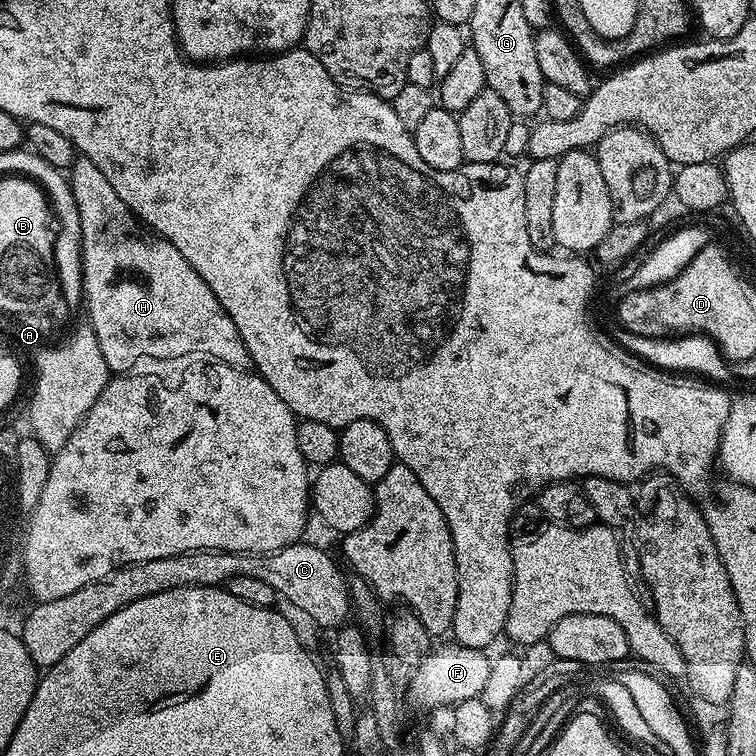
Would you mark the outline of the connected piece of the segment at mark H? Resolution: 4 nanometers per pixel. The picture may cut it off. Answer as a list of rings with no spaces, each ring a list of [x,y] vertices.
[[[83,158],[73,160],[70,169],[70,183],[72,193],[74,194],[74,202],[78,206],[78,218],[82,222],[82,238],[84,239],[84,295],[88,299],[88,323],[98,338],[98,350],[102,350],[102,358],[106,358],[108,369],[113,373],[123,374],[135,369],[139,365],[136,363],[143,356],[164,360],[166,358],[188,356],[191,352],[197,352],[198,355],[204,356],[200,358],[207,358],[212,362],[228,364],[232,368],[247,369],[250,361],[248,351],[246,350],[246,342],[242,342],[242,334],[238,334],[238,326],[234,326],[230,314],[226,314],[226,310],[220,305],[218,298],[214,298],[214,290],[210,290],[210,286],[206,286],[206,282],[202,282],[198,270],[194,270],[194,266],[190,266],[190,262],[186,262],[186,258],[182,258],[182,254],[178,254],[178,250],[169,240],[153,238],[151,235],[148,235],[149,237],[131,236],[128,233],[132,228],[132,223],[134,223],[134,217],[122,202],[122,198],[118,198],[118,194],[114,194],[114,186],[110,186],[109,180],[106,179],[106,174],[102,174],[102,170],[98,170],[98,166],[94,166],[94,162]]]

